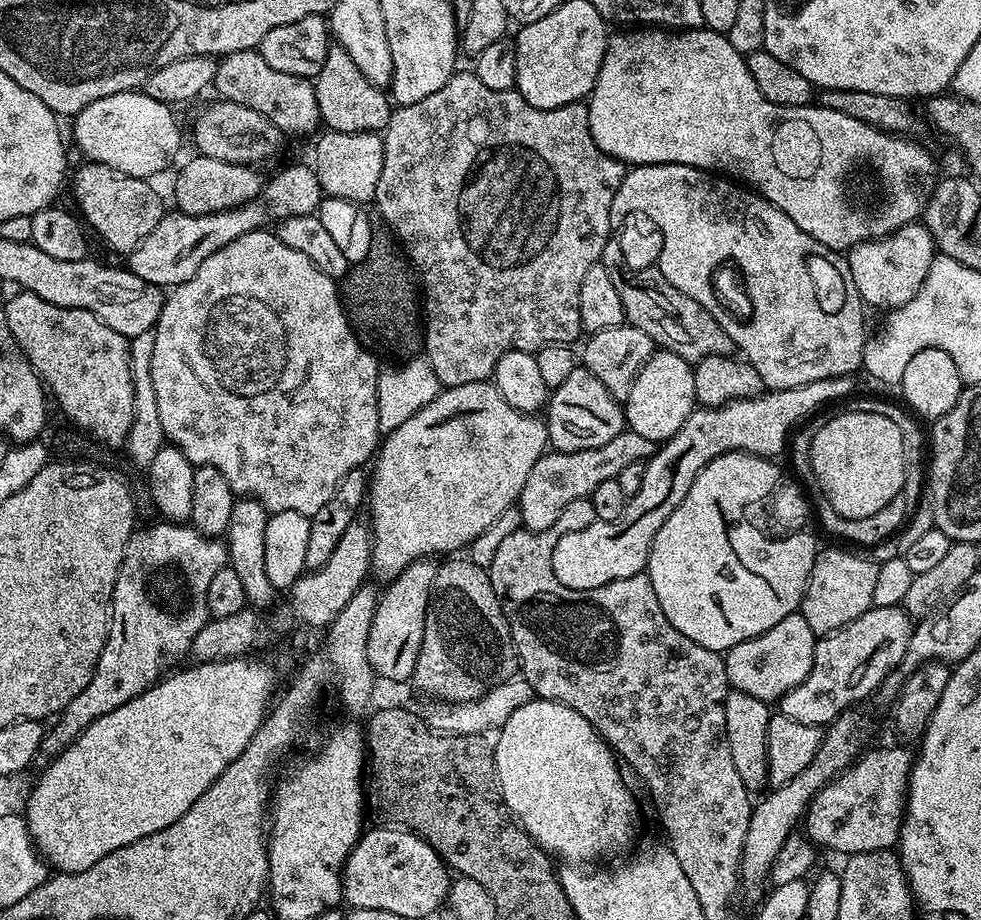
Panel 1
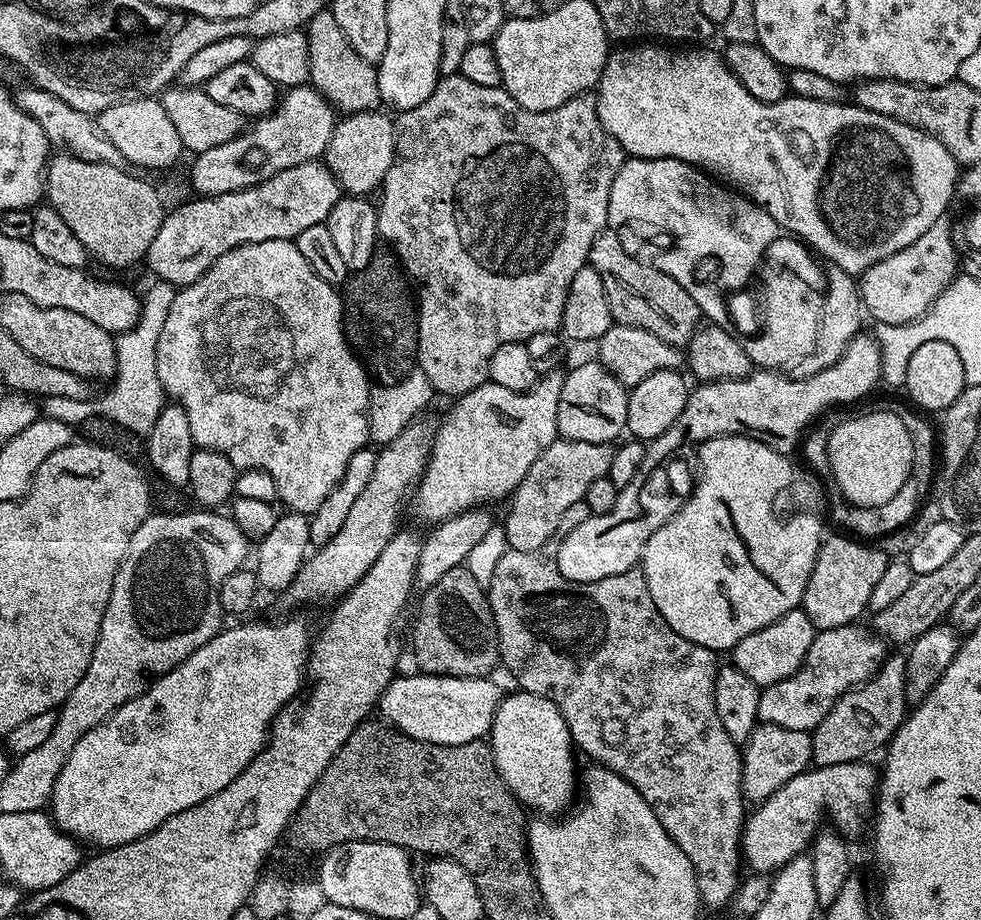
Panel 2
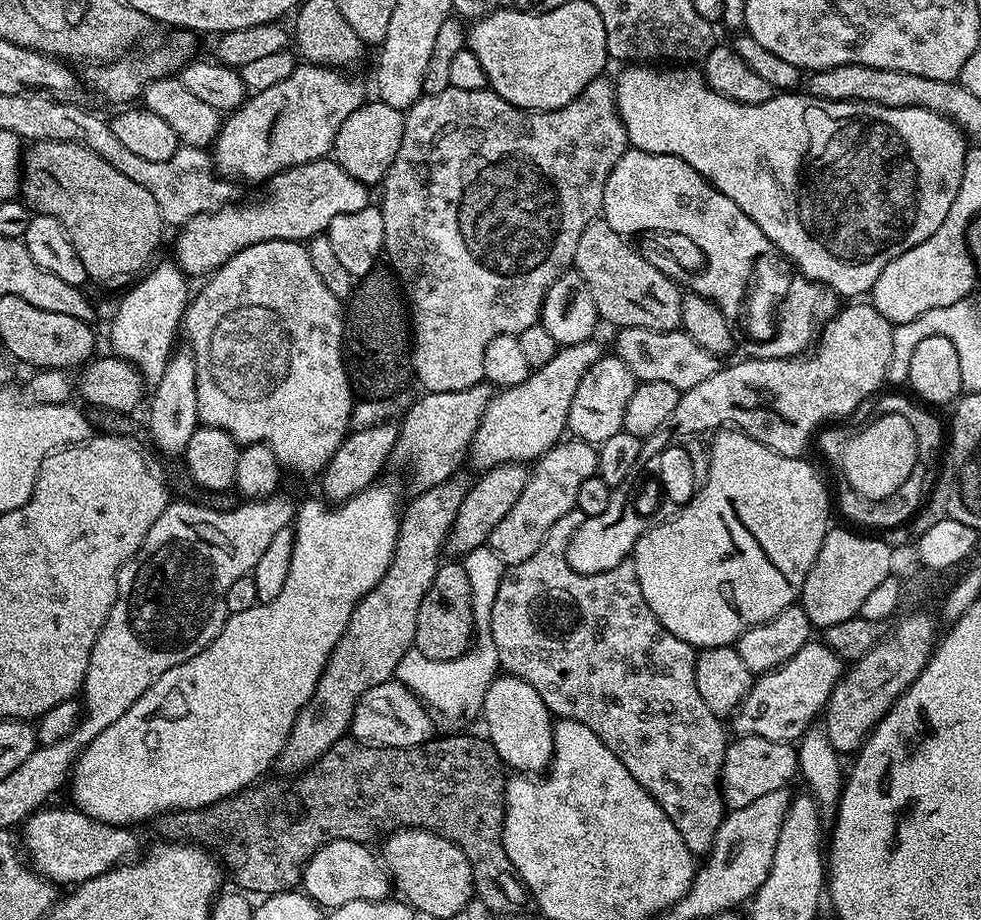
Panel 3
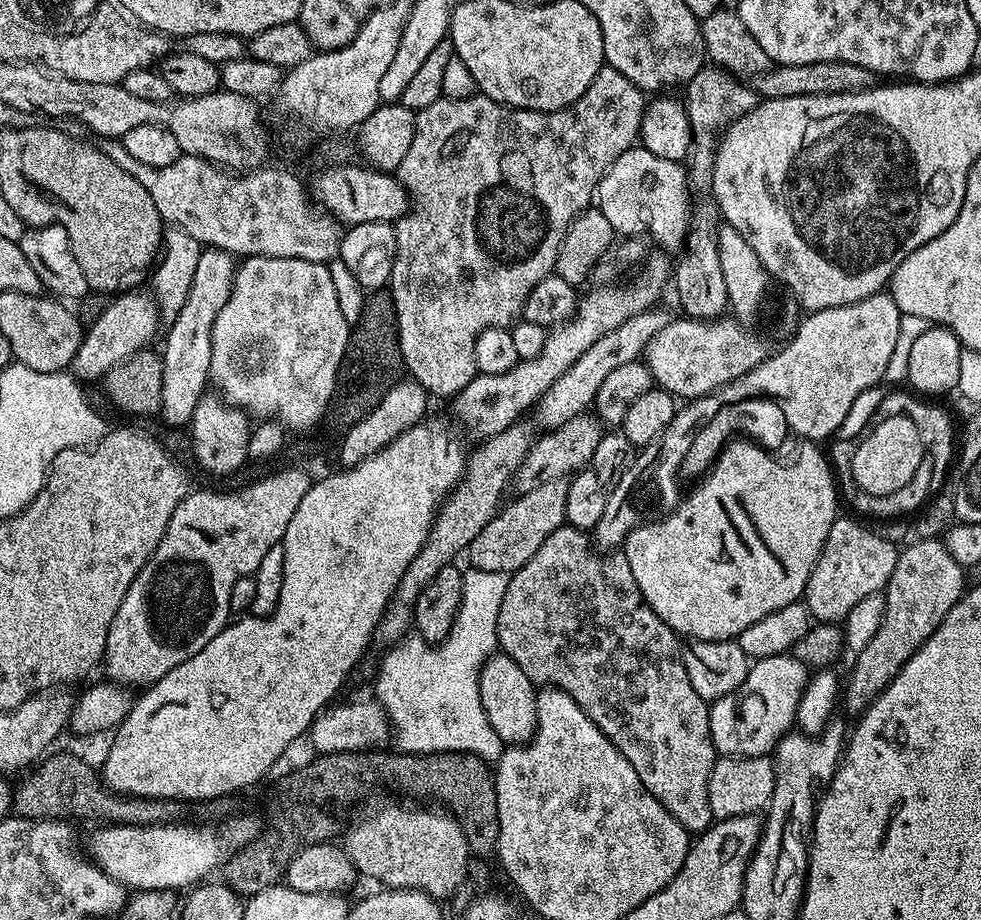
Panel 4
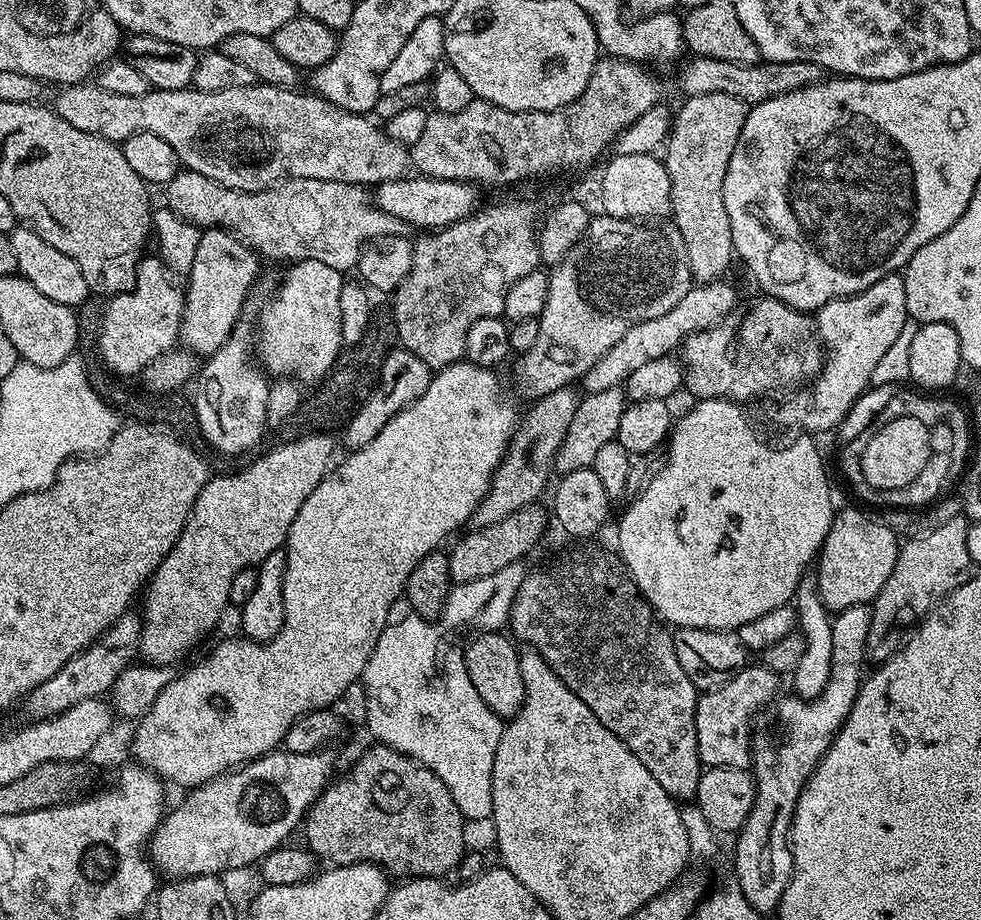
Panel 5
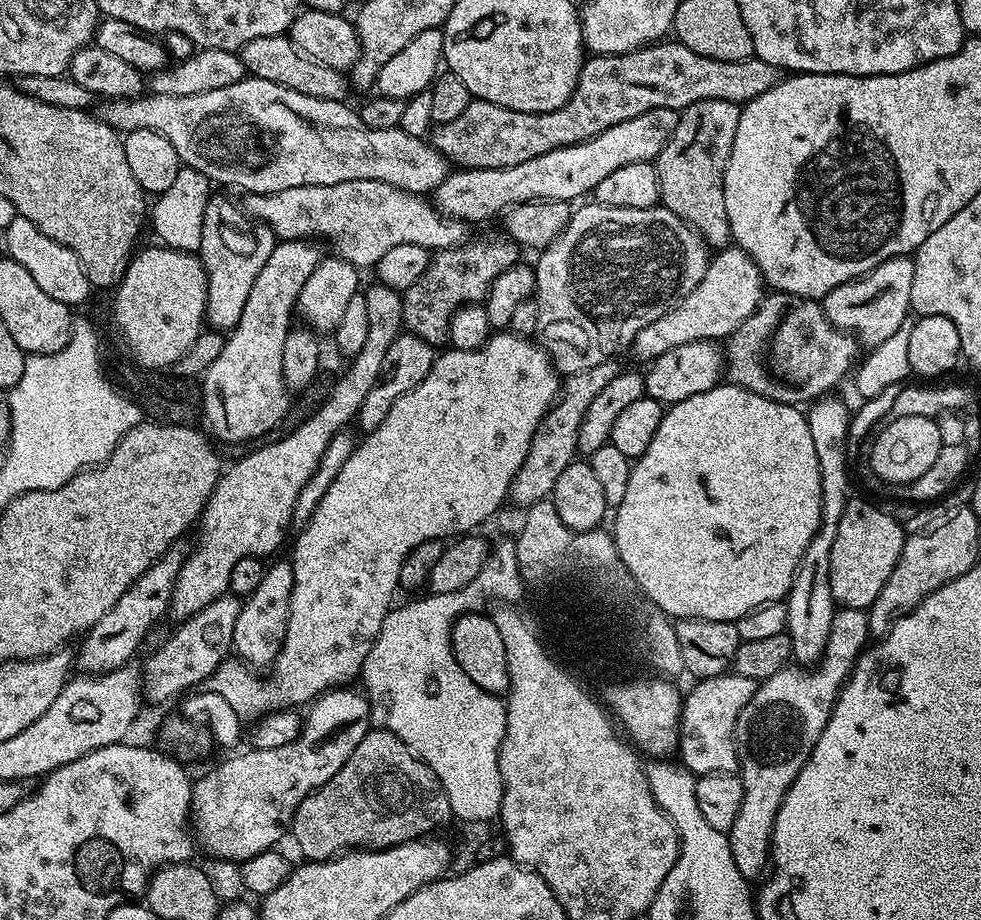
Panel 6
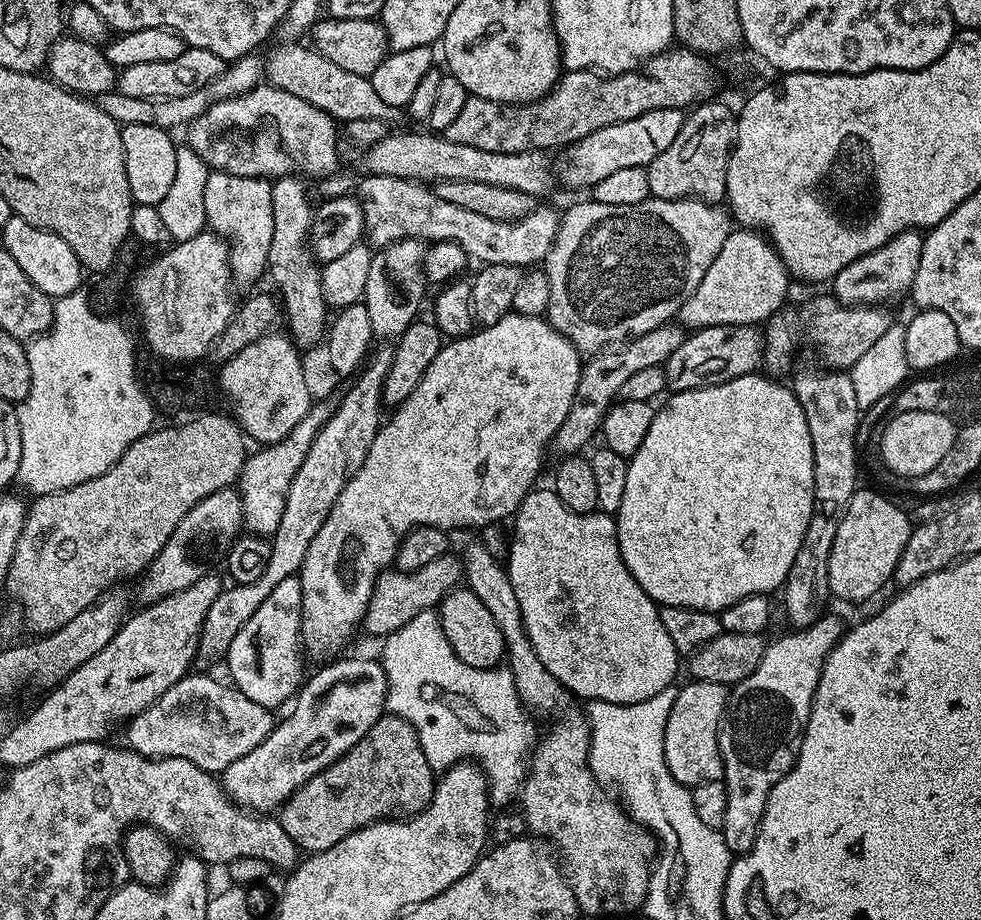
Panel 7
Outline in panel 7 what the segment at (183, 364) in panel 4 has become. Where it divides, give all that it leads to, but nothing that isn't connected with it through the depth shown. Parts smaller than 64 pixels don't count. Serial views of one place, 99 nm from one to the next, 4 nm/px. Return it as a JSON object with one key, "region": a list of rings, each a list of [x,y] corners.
{"region":[[[211,171],[206,178],[205,218],[207,227],[223,238],[228,246],[230,267],[237,285],[252,284],[261,275],[265,275],[270,254],[270,238],[274,238],[274,206],[272,205],[271,179],[255,176],[246,178],[238,174]]]}

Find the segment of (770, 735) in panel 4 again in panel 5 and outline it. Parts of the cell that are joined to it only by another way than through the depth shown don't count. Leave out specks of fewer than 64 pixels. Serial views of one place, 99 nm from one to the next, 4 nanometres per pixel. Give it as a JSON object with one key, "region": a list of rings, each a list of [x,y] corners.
{"region":[[[746,666],[726,686],[705,691],[696,702],[696,733],[701,765],[709,768],[748,768],[752,763],[750,725],[757,715],[777,699],[777,673],[763,666]]]}

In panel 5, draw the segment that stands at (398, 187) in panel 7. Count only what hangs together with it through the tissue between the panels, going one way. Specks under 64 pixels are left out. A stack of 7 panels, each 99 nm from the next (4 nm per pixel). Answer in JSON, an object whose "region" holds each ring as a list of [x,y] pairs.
{"region":[[[181,170],[166,186],[166,208],[199,229],[226,228],[236,233],[265,261],[317,260],[341,274],[355,269],[363,245],[382,236],[404,236],[406,225],[386,214],[359,184],[298,178],[282,180],[260,192],[239,192],[222,186],[206,174]]]}

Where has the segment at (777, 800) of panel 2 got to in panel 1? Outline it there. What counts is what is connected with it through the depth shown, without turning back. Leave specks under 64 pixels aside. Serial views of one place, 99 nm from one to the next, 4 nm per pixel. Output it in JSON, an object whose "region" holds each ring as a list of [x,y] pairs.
{"region":[[[871,748],[831,780],[808,806],[806,835],[821,849],[833,848],[857,856],[863,852],[887,852],[899,845],[914,756],[904,748]]]}

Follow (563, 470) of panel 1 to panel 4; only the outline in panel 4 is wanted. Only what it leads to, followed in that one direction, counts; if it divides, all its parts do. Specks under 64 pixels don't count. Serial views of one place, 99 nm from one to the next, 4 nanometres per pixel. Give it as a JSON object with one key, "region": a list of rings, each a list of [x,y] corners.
{"region":[[[555,480],[554,482],[542,482],[542,486],[534,486],[534,490],[519,493],[515,497],[513,504],[505,503],[495,518],[488,523],[470,542],[466,553],[467,562],[471,567],[478,570],[494,570],[495,572],[507,572],[509,574],[517,572],[534,554],[538,554],[538,546],[554,534],[566,523],[566,494],[568,490],[568,480]]]}

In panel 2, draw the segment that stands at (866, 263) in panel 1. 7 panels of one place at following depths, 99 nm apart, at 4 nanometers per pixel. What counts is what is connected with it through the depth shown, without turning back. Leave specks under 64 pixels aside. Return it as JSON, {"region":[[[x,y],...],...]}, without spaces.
{"region":[[[947,219],[934,222],[918,242],[910,242],[902,250],[874,262],[859,277],[860,299],[865,313],[873,316],[876,324],[908,324],[927,312],[931,304],[946,290],[948,283],[956,279],[958,249],[954,243],[954,228]]]}

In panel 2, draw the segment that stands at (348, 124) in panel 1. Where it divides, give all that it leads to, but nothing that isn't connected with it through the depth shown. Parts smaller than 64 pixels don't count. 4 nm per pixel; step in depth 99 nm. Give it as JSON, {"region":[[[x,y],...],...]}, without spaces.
{"region":[[[330,10],[319,12],[314,14],[314,18],[310,18],[304,37],[310,54],[308,79],[311,87],[326,97],[337,113],[370,112],[381,103],[377,65],[362,58],[362,54],[358,54],[358,50],[350,46],[346,34],[342,34],[342,26],[338,26],[338,18],[334,18]]]}

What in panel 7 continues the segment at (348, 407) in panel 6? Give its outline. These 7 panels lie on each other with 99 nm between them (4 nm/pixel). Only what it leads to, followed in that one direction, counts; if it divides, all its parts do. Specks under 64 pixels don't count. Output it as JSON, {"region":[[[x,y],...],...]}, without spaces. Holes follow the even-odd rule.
{"region":[[[396,240],[393,244],[381,247],[373,255],[362,302],[370,313],[370,330],[377,341],[398,341],[401,334],[411,324],[415,324],[421,315],[428,251],[423,240]],[[328,402],[313,403],[311,410],[298,422],[284,440],[277,444],[269,444],[261,447],[247,457],[244,461],[244,470],[240,474],[239,483],[244,484],[240,492],[240,501],[244,507],[243,527],[249,533],[265,538],[271,537],[278,530],[278,522],[282,522],[282,510],[286,506],[286,494],[298,466],[306,458],[314,438],[322,430],[322,426],[330,419],[334,411],[333,405]]]}

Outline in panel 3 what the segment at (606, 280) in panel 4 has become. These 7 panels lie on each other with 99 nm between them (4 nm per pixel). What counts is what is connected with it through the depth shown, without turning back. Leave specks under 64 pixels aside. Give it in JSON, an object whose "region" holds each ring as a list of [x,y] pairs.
{"region":[[[481,382],[466,390],[424,392],[409,406],[404,422],[398,426],[400,433],[392,451],[391,463],[416,464],[416,473],[412,476],[416,492],[430,490],[443,480],[453,479],[457,475],[456,467],[463,458],[465,461],[482,414],[493,395],[493,385]]]}

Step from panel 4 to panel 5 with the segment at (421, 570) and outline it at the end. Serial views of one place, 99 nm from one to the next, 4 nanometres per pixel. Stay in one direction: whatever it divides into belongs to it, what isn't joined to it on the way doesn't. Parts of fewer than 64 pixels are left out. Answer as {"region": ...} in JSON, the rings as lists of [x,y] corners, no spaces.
{"region":[[[571,387],[554,390],[554,394],[546,394],[535,401],[525,416],[523,413],[512,442],[508,445],[508,451],[504,453],[504,459],[492,476],[488,493],[471,518],[473,529],[502,522],[502,518],[510,518],[510,514],[541,499],[540,495],[548,484],[548,475],[553,475],[556,455],[566,438],[566,430],[570,430],[570,422],[574,422],[574,412],[581,402],[581,397],[575,396],[572,391]]]}

